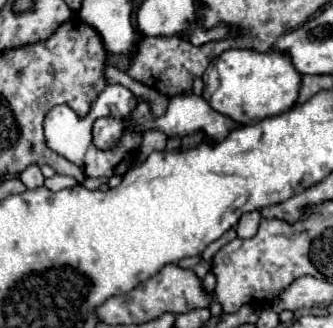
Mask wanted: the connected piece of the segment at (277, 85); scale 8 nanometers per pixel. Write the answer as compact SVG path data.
M228 49L216 57L216 71L220 75L220 87L210 95L208 103L242 125L280 115L288 111L298 97L300 73L296 73L286 55L276 51L256 53L248 49Z

